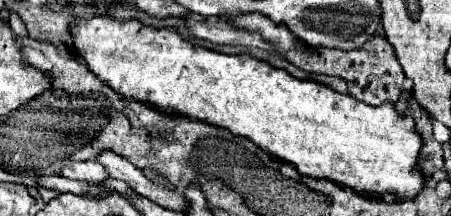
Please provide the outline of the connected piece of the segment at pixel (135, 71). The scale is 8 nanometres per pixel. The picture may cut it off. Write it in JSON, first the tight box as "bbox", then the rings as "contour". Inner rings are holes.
{"bbox":[70,17,422,199],"contour":[[[94,17],[88,21],[72,21],[70,31],[76,51],[84,57],[90,71],[122,97],[150,103],[158,109],[172,107],[182,115],[230,129],[230,133],[246,137],[260,149],[292,163],[298,173],[324,177],[358,193],[394,193],[396,197],[414,199],[422,189],[422,175],[418,171],[422,139],[416,133],[414,121],[396,115],[390,103],[378,107],[366,105],[350,95],[340,95],[322,83],[294,79],[286,71],[274,69],[248,53],[222,55],[204,47],[194,47],[182,41],[174,29],[152,29],[138,21],[118,23],[108,17]]]}

